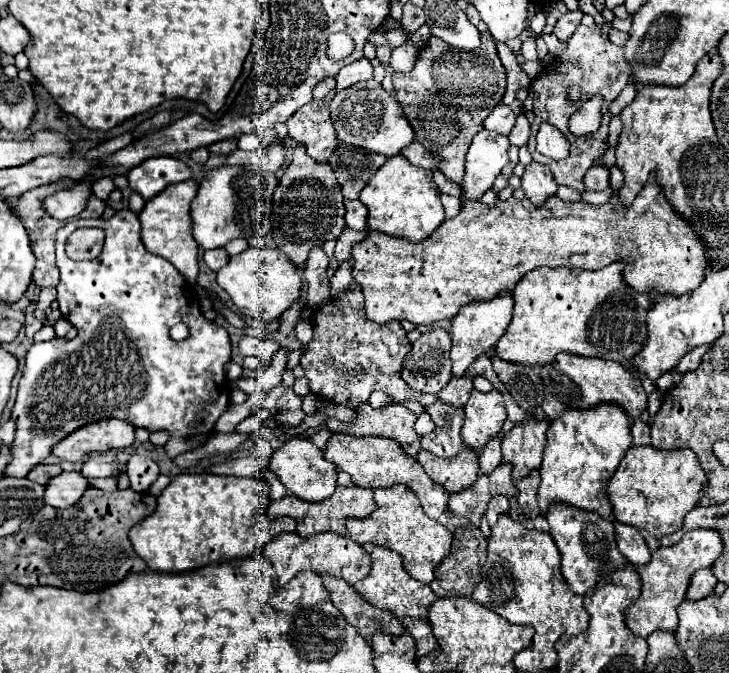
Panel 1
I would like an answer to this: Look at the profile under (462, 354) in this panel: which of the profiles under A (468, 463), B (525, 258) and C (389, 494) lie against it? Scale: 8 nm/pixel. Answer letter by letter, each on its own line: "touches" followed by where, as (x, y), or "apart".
A: apart
B: touches (481, 300)
C: apart

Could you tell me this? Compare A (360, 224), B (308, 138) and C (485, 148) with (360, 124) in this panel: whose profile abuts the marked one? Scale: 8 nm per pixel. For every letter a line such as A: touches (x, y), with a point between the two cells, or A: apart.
A: apart
B: touches (332, 124)
C: apart

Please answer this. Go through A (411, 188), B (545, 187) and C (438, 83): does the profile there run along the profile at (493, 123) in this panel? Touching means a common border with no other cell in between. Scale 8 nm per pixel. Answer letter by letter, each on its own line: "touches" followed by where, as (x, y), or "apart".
A: apart
B: apart
C: touches (489, 114)

